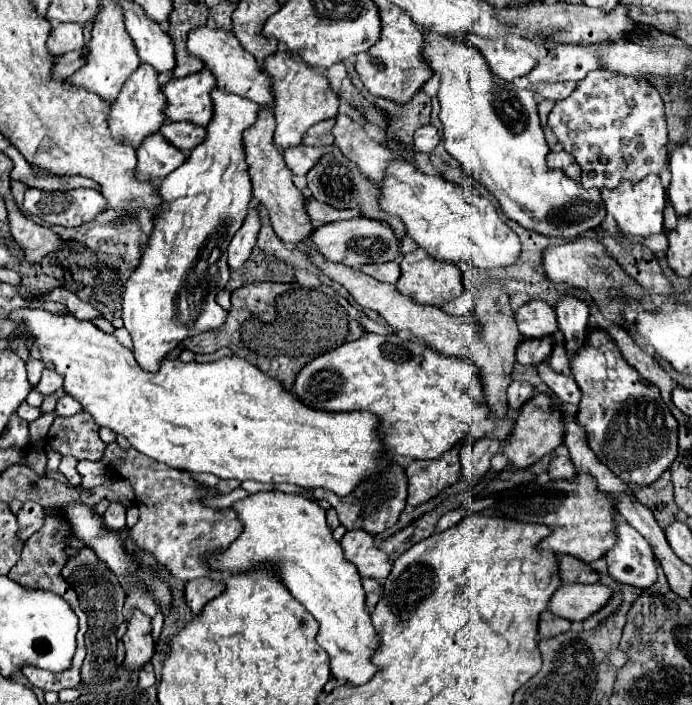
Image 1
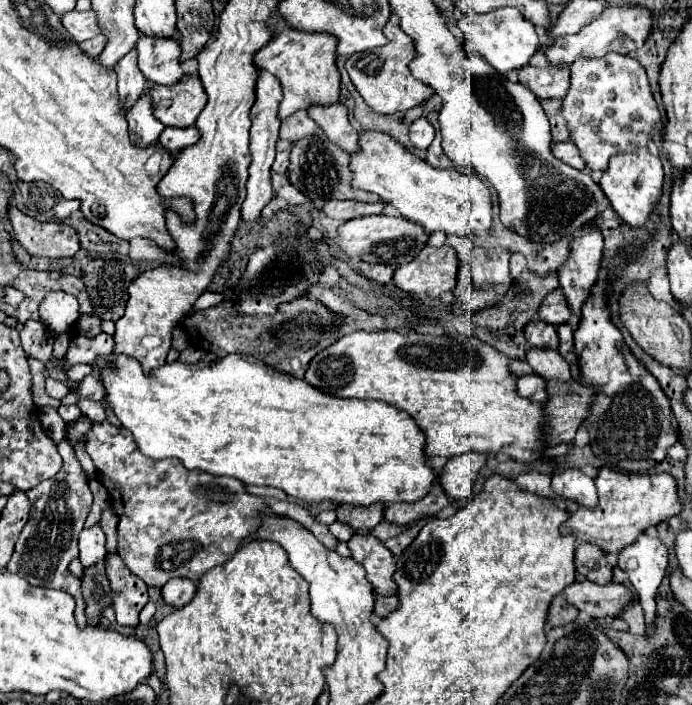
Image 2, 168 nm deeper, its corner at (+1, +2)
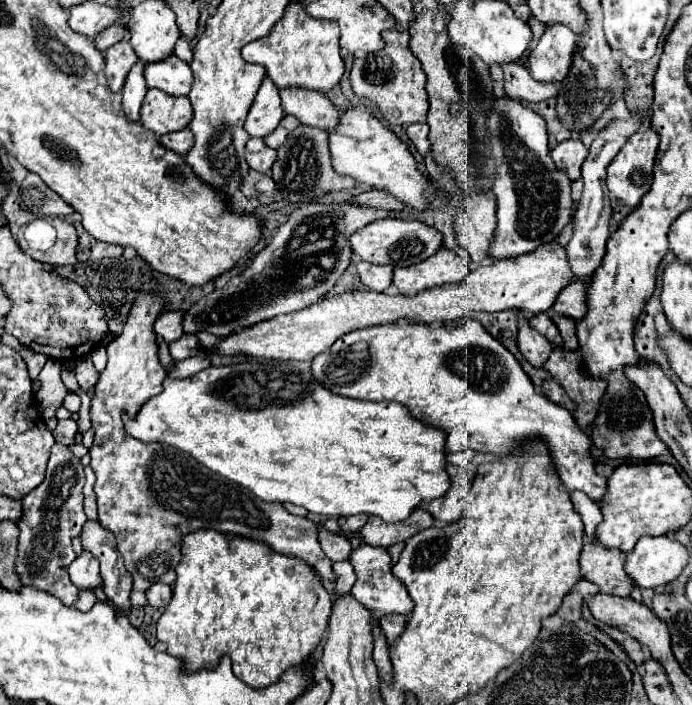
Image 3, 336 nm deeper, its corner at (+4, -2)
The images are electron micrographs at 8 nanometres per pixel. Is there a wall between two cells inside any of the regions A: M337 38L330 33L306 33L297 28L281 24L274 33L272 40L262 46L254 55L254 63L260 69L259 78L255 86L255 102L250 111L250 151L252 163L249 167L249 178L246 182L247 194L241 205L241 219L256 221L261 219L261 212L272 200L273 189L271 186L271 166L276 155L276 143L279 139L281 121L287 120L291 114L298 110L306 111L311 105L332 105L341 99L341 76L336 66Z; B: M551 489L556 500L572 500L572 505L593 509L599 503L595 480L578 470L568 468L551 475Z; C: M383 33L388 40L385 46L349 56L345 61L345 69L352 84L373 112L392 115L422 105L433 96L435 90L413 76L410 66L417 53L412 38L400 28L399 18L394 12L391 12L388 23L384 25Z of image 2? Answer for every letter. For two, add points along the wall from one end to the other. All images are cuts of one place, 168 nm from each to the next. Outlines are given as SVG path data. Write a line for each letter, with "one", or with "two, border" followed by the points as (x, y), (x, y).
A: two, border (260, 70), (269, 71), (279, 82), (281, 100), (277, 107), (277, 115), (281, 120)
B: one
C: one

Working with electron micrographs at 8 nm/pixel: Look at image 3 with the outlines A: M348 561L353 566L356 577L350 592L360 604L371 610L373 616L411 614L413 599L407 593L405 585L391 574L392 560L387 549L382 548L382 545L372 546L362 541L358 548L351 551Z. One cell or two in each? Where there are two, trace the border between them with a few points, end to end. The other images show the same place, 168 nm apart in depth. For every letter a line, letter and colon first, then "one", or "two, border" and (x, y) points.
A: one

